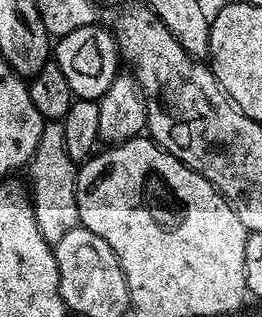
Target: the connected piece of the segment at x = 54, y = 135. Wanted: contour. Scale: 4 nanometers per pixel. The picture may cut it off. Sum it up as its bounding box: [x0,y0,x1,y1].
[29,121,80,244]

